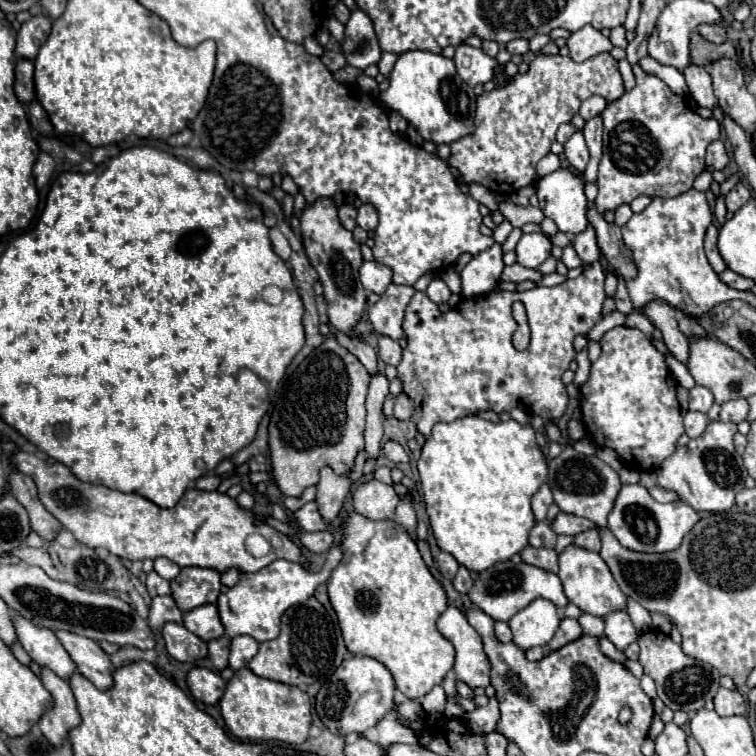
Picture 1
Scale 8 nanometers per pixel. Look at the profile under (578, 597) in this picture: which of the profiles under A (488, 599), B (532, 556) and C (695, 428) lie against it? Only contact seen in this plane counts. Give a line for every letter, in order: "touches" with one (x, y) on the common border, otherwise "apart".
A: touches (562, 588)
B: touches (557, 563)
C: apart

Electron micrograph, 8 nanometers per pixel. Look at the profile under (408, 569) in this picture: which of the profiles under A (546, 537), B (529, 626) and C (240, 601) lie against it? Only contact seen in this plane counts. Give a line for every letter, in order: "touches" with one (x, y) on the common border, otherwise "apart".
A: apart
B: apart
C: touches (338, 562)

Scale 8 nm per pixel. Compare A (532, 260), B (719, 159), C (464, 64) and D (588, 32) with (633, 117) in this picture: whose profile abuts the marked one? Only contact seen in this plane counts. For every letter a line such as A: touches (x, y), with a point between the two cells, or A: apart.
A: apart
B: touches (705, 151)
C: apart
D: apart

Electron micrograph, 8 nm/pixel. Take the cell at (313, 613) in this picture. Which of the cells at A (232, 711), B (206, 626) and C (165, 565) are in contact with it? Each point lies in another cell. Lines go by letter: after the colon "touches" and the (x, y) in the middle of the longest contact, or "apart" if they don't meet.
A: touches (273, 679)
B: apart
C: apart

